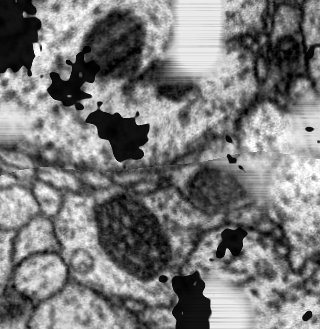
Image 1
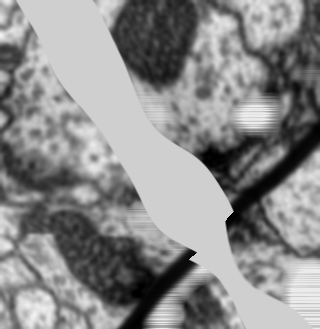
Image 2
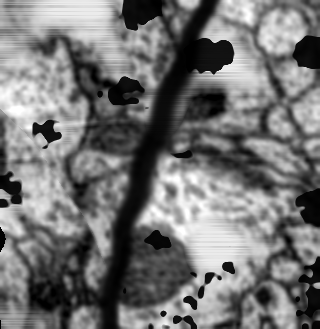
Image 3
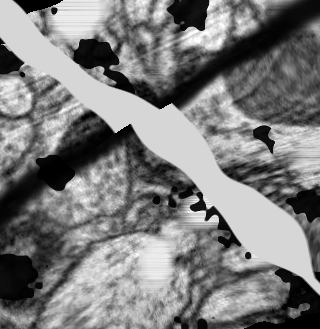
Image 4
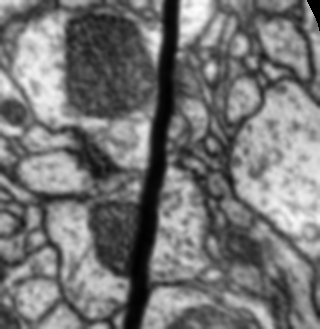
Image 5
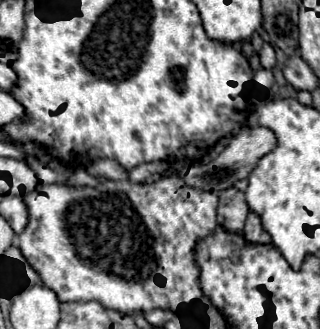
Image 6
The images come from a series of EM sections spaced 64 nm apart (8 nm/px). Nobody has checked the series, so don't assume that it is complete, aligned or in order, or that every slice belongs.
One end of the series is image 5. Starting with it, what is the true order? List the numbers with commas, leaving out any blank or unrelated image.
5, 4, 2, 6, 3, 1

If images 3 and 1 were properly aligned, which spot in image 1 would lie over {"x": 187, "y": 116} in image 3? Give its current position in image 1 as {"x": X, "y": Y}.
{"x": 110, "y": 196}

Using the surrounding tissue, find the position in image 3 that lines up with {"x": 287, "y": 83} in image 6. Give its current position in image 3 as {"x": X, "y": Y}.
{"x": 56, "y": 247}

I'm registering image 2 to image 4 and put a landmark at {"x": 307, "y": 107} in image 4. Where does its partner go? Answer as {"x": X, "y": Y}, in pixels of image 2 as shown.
{"x": 179, "y": 21}

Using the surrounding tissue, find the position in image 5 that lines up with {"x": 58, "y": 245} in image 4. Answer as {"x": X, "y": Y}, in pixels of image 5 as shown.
{"x": 234, "y": 219}

